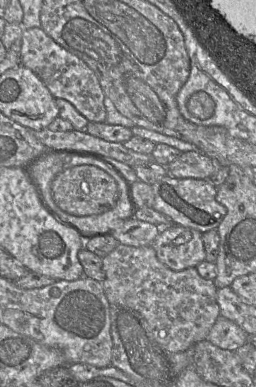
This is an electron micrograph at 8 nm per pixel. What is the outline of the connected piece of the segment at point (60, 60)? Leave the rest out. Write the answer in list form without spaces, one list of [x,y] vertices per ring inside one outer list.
[[[42,27],[23,31],[20,63],[38,75],[54,98],[71,103],[91,123],[105,122],[105,95],[96,75],[81,59],[56,43]]]

